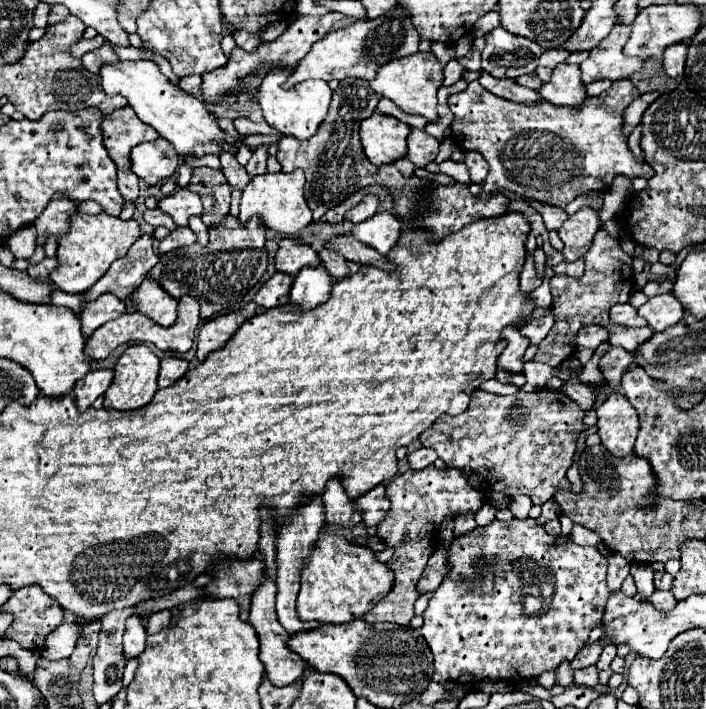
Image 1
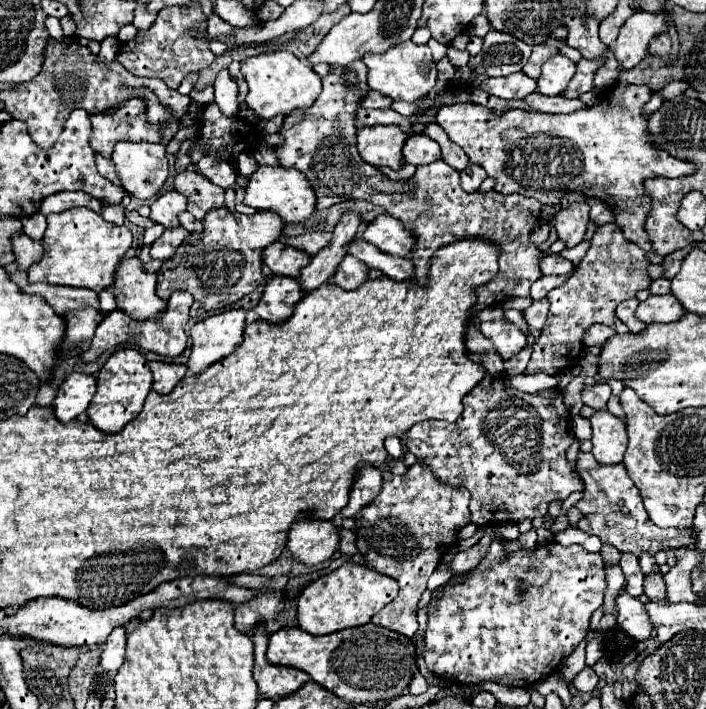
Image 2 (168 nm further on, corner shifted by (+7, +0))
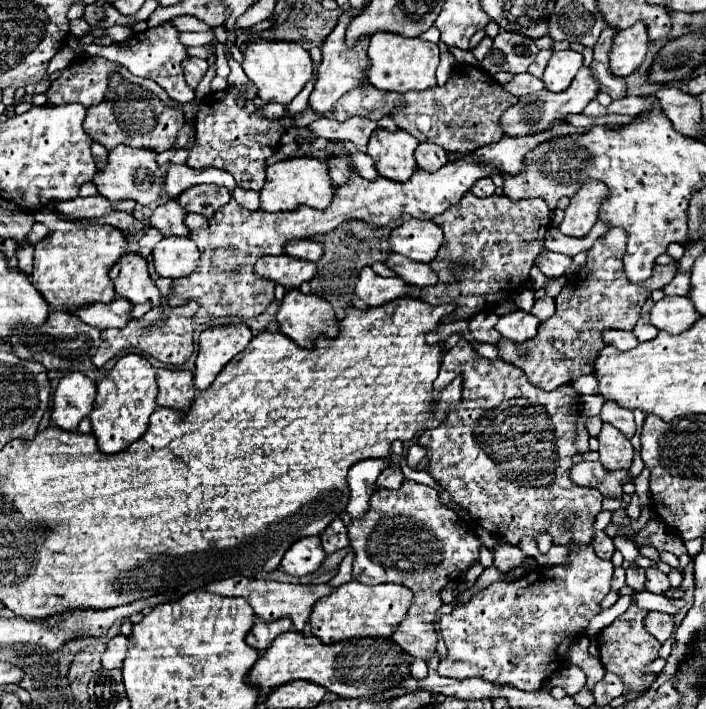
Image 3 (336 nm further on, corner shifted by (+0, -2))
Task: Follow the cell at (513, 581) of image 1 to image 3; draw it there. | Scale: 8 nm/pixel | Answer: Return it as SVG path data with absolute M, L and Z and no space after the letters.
M585 546L585 548L577 550L577 552L571 552L569 558L571 558L571 562L569 562L567 566L545 566L545 568L539 566L539 568L527 572L525 576L521 576L521 578L515 580L515 582L495 582L495 584L487 586L485 590L481 590L479 594L475 594L465 606L457 606L457 608L453 608L451 614L441 616L441 636L443 636L445 644L447 644L449 654L447 654L445 660L439 662L439 674L441 674L441 676L447 676L447 678L455 678L455 680L483 678L483 680L489 680L491 684L509 684L509 686L519 688L519 690L525 690L525 692L535 692L535 690L539 690L539 688L563 666L563 662L565 662L565 658L561 658L563 654L559 654L557 648L559 648L563 642L573 640L573 638L579 638L579 636L585 632L589 620L591 620L595 614L601 612L601 600L603 600L603 598L607 596L607 592L611 590L613 564L611 564L611 560L601 560L601 558L597 558L597 554L593 552L593 546Z

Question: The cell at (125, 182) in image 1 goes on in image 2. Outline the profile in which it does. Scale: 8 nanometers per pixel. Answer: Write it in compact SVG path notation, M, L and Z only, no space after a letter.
M96 156L96 166L98 166L98 172L104 176L104 178L108 178L110 182L114 182L114 184L120 184L118 182L118 174L116 174L116 170L114 170L114 162L110 160L110 158L104 158L104 156Z

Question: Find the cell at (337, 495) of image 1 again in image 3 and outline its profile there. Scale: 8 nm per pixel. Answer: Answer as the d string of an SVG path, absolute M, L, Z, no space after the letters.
M307 536L297 540L283 556L281 570L291 576L305 576L315 572L325 558L325 552L321 548L319 536Z

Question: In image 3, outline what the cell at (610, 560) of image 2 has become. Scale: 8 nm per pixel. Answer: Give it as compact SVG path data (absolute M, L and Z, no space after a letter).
M595 532L595 540L593 540L593 550L597 552L597 556L601 556L603 560L611 560L615 546L613 540L605 534L605 532Z

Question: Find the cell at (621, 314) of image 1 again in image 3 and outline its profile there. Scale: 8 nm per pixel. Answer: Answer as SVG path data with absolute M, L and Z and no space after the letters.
M647 300L645 304L643 304L643 310L641 310L641 318L639 318L639 322L637 322L637 326L633 328L633 334L637 336L637 340L639 342L647 342L647 340L653 340L657 334L659 334L659 330L651 324L651 320L649 320L649 312L651 312L651 306L653 306L653 300Z

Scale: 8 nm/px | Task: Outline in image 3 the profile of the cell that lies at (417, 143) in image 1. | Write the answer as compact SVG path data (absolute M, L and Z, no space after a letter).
M423 142L415 150L415 160L417 160L417 168L427 172L437 172L441 166L447 164L447 152L437 144Z

